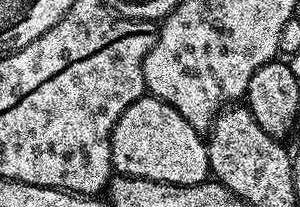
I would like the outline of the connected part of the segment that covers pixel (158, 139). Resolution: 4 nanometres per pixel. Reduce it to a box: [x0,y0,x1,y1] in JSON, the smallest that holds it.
[112,94,209,185]

